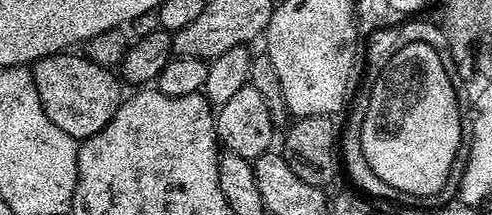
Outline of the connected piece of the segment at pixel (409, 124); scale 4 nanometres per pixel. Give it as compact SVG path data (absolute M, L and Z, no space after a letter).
M418 41L395 52L393 59L389 59L386 67L374 78L375 81L370 82L369 107L363 112L361 127L361 151L369 167L373 167L373 175L389 183L389 187L397 187L399 193L418 197L433 195L445 187L453 163L465 145L465 117L463 121L459 114L461 93L455 90L456 82L444 54L439 54L436 49L434 44Z

